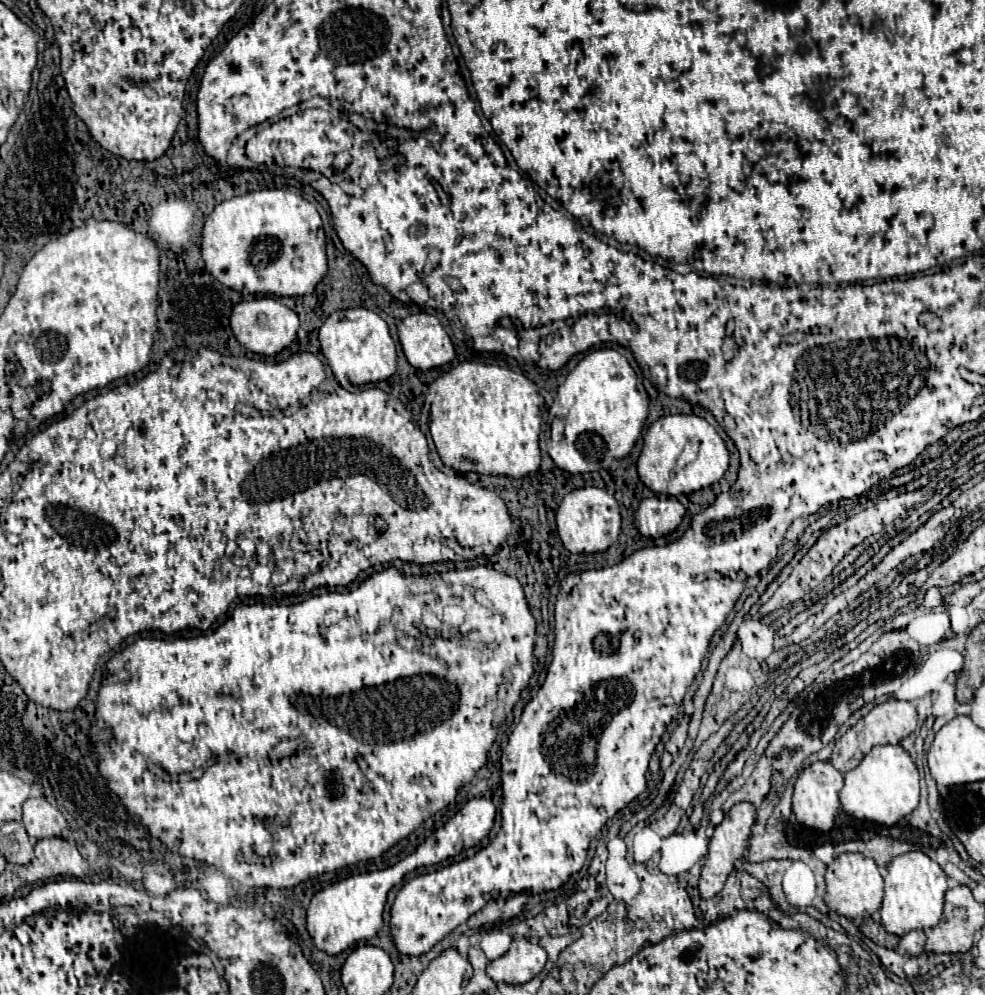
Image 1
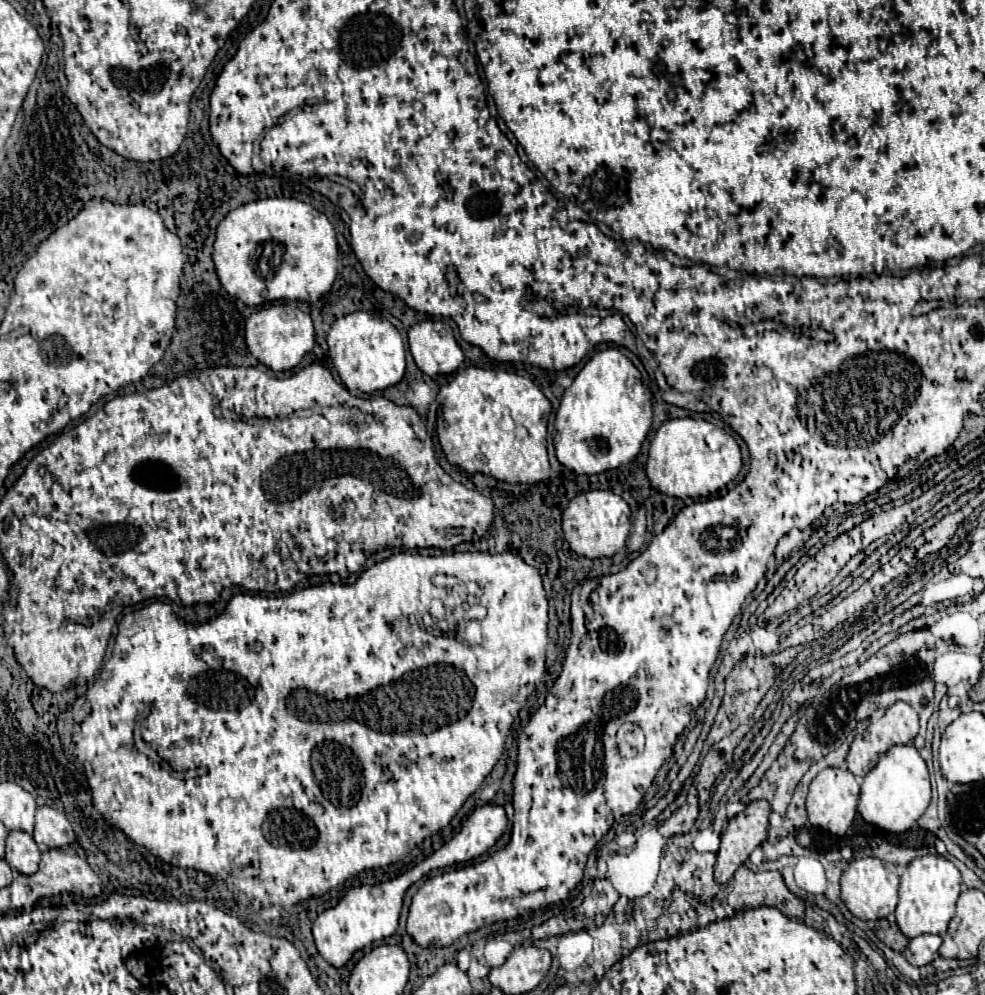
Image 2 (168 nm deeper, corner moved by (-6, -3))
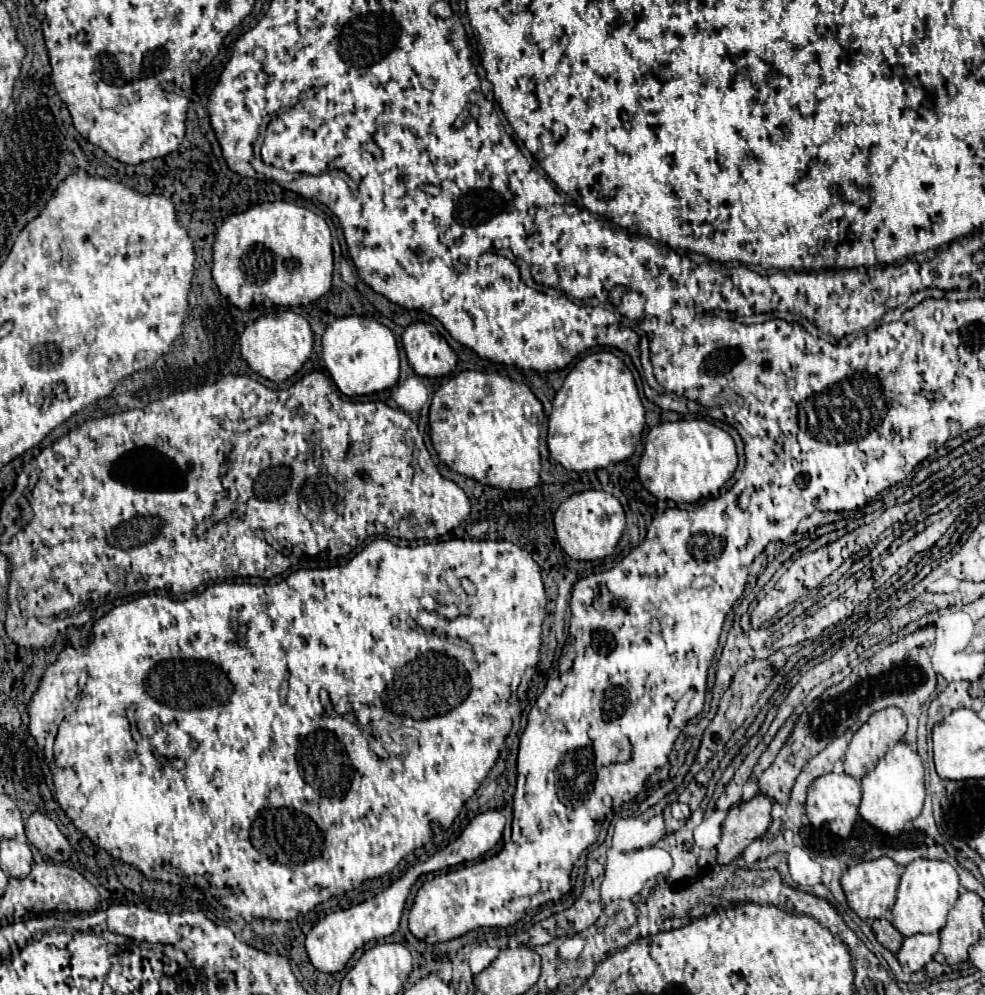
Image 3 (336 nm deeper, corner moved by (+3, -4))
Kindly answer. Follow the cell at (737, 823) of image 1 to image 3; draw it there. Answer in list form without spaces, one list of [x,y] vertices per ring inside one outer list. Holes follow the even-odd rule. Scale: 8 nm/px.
[[[759,793],[753,799],[729,809],[723,823],[721,843],[717,845],[719,863],[731,863],[753,839],[765,835],[771,825],[771,807],[773,801],[767,795]]]

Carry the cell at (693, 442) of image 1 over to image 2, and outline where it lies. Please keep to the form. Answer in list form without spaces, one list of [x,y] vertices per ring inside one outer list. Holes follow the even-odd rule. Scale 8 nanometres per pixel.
[[[682,418],[666,420],[650,442],[646,476],[654,490],[676,498],[700,498],[722,490],[742,468],[736,440],[722,428],[706,420]]]

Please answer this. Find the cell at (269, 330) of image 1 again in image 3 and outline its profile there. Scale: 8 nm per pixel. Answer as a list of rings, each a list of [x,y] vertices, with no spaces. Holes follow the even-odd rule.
[[[293,311],[265,315],[255,323],[251,323],[241,335],[241,357],[247,361],[251,371],[273,383],[281,383],[293,377],[311,357],[311,351],[313,351],[313,331],[309,323]]]

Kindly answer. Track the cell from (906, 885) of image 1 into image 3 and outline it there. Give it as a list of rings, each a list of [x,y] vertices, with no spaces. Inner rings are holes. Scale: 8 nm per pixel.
[[[915,859],[909,863],[901,875],[897,901],[893,907],[893,927],[899,929],[905,937],[915,933],[937,933],[945,927],[949,909],[959,897],[959,875],[955,867],[947,861]]]

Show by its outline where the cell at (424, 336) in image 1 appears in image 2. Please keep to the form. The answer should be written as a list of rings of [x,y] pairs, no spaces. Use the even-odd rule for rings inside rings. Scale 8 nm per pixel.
[[[422,320],[408,330],[408,346],[416,366],[428,374],[450,374],[464,363],[454,332],[444,322]]]

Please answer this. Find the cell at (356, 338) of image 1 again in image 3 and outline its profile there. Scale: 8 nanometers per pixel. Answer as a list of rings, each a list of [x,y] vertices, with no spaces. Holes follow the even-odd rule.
[[[367,317],[335,319],[323,335],[323,361],[337,390],[347,397],[391,389],[399,379],[399,351],[391,329]]]

